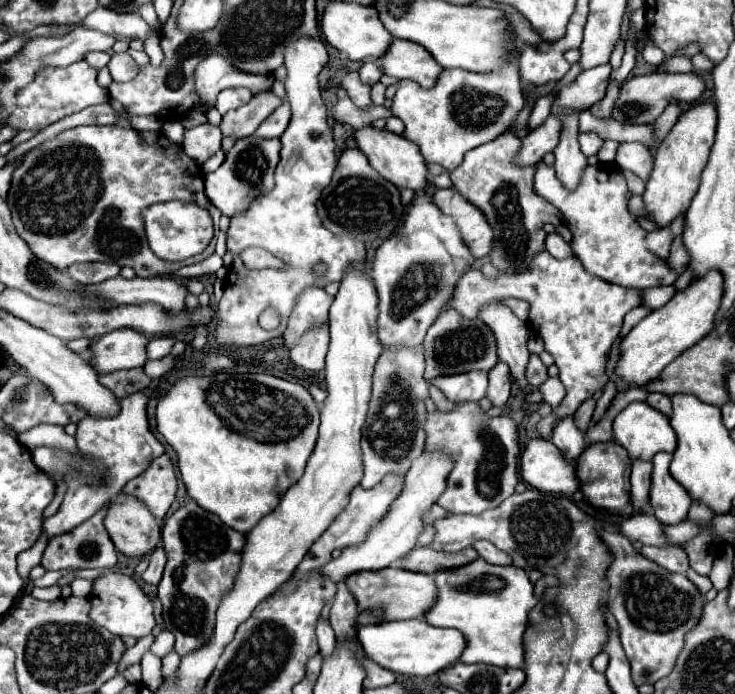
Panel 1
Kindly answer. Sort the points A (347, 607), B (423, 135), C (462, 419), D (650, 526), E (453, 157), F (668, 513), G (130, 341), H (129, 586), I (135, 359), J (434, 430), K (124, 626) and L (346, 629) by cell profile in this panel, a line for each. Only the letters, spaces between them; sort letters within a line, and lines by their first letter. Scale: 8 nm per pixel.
A L
B E
C J
D
F
G I
H K

